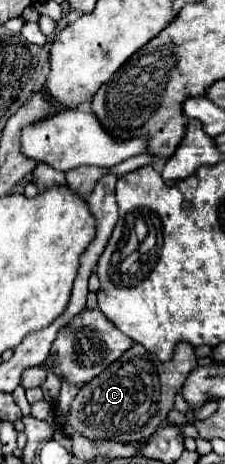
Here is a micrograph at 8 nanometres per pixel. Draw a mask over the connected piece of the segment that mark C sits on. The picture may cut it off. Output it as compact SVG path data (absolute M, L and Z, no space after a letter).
M135 343L101 375L87 381L79 389L67 413L53 411L47 423L51 425L51 429L57 429L59 425L69 425L79 435L91 441L115 439L119 443L129 445L139 443L143 439L149 439L159 429L159 425L167 421L167 413L173 409L175 395L181 391L193 367L197 367L197 357L189 343L177 343L173 359L167 363L161 363L159 359L151 357L145 347Z

